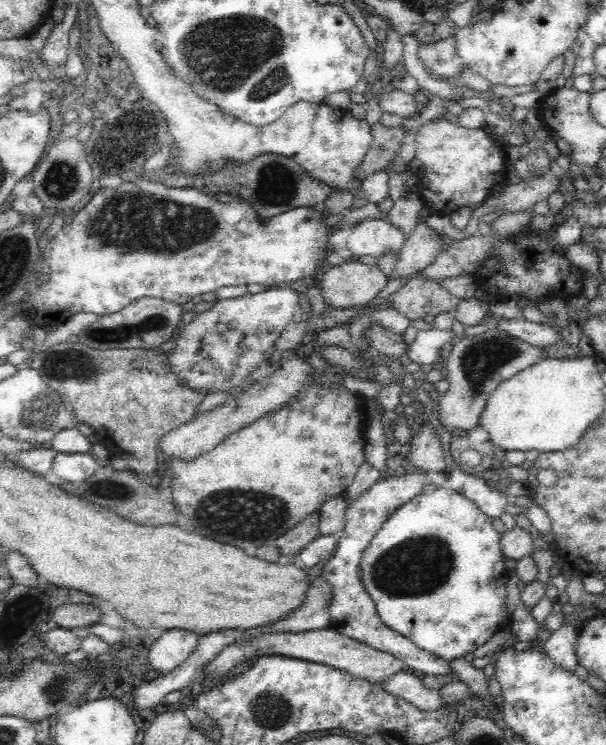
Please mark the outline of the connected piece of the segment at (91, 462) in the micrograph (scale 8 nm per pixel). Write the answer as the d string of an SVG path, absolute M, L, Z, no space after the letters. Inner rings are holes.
M56 453L52 463L52 472L66 482L75 485L90 478L98 468L99 461L92 459L87 453Z

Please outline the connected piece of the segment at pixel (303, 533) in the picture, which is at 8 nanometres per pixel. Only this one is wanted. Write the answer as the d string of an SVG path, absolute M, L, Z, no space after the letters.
M314 512L302 522L296 524L292 530L275 540L276 546L281 555L290 556L299 554L299 552L315 538L318 538L319 532L319 512Z

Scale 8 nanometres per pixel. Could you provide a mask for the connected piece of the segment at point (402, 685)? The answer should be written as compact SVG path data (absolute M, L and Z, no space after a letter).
M400 671L391 676L389 681L384 681L380 687L394 696L402 697L422 711L444 707L446 704L441 699L439 692L436 689L425 687L421 679Z

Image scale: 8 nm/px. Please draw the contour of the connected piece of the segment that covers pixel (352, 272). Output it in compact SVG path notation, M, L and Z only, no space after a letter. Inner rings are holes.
M353 258L341 266L329 266L316 283L329 306L337 309L364 306L388 284L378 265L364 264Z

